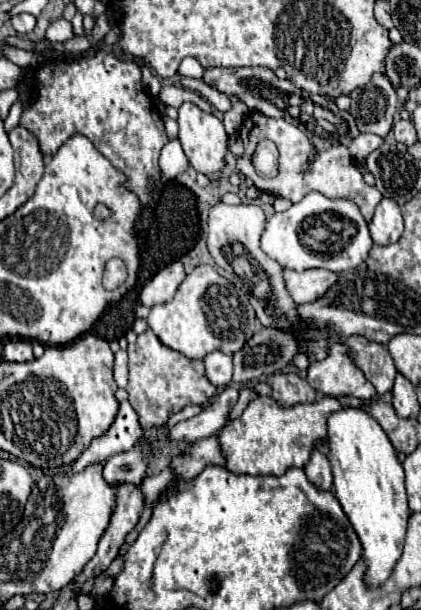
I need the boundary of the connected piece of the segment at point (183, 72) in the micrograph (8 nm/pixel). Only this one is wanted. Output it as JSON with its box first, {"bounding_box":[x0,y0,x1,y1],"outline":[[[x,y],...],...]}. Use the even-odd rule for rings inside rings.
{"bounding_box":[178,58,204,78],"outline":[[[184,58],[180,68],[178,68],[178,74],[180,76],[192,76],[192,78],[202,78],[202,72],[204,68],[200,66],[200,62],[196,58]]]}

